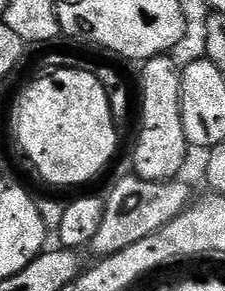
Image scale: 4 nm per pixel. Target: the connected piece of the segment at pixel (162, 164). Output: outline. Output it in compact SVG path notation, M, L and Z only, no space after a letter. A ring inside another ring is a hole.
M169 54L157 55L155 59L145 60L142 67L142 95L140 91L140 119L142 115L142 128L138 131L138 140L134 143L134 152L130 155L129 170L144 181L164 181L177 179L183 173L182 166L186 163L188 144L184 137L184 127L180 121L180 81L182 73L179 64L170 60Z

